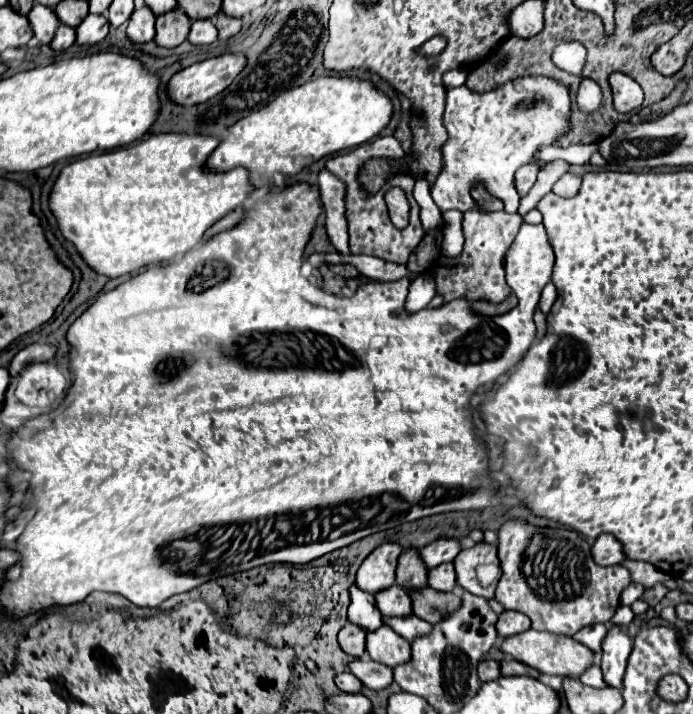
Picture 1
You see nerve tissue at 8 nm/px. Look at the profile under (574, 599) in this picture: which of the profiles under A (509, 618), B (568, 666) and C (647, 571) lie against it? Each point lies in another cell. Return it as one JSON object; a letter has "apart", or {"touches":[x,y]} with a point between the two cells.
{"A":{"touches":[522,612]},"B":{"touches":[550,632]},"C":{"touches":[628,570]}}

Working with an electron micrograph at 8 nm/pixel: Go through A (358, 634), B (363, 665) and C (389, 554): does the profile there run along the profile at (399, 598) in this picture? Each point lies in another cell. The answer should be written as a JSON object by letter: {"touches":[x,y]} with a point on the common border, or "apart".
{"A":"apart","B":"apart","C":{"touches":[383,588]}}

